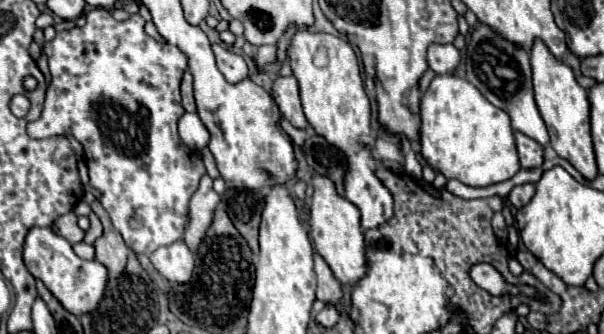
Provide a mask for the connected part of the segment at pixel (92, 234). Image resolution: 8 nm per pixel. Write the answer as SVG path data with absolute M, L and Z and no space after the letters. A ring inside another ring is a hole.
M90 212L90 228L88 228L86 236L84 236L84 242L92 244L100 236L102 236L102 222L98 220L98 216L94 212Z

